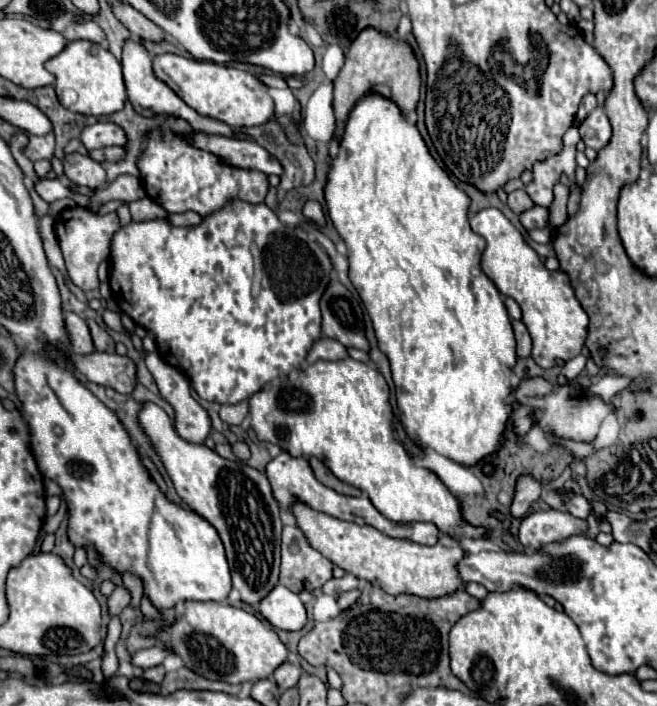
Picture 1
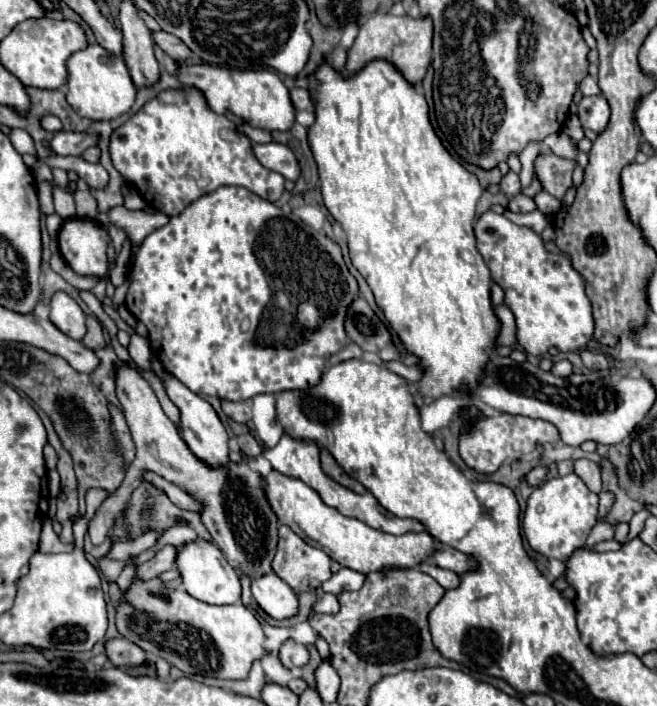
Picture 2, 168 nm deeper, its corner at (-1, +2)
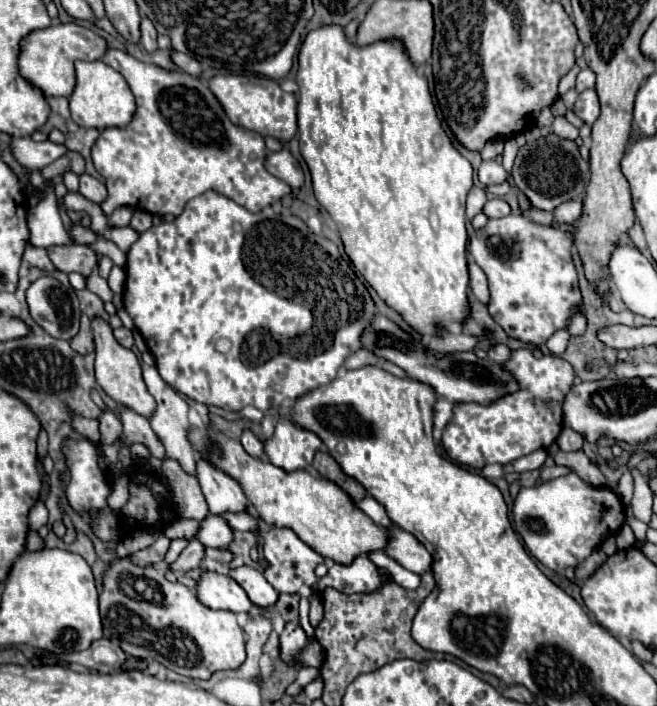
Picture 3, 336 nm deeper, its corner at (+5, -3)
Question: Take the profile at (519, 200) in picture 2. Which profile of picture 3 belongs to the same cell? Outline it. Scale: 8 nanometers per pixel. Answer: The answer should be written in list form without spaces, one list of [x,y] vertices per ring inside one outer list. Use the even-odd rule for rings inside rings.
[[[502,198],[488,200],[486,206],[484,206],[484,214],[486,214],[488,218],[502,218],[502,216],[506,216],[506,214],[510,214],[510,212],[512,212],[512,208],[510,208],[508,202],[502,200]]]

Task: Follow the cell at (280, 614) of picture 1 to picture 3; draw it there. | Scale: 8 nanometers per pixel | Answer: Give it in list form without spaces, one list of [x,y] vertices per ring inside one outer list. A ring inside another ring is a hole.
[[[242,566],[230,572],[230,576],[244,588],[244,592],[248,594],[250,602],[260,606],[260,608],[270,608],[278,602],[278,592],[276,588],[264,578],[264,574],[256,568],[250,566]]]

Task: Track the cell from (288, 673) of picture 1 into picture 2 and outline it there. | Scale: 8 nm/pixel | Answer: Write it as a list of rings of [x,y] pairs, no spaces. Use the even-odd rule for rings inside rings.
[[[288,639],[282,649],[280,649],[280,659],[282,663],[292,669],[292,667],[302,667],[308,663],[308,649],[302,643],[296,643],[292,639]]]

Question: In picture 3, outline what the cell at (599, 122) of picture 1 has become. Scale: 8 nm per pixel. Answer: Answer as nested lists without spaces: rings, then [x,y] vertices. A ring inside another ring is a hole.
[[[584,90],[580,96],[578,96],[578,100],[576,100],[576,104],[574,104],[574,114],[578,116],[578,118],[582,118],[588,126],[592,126],[596,120],[598,120],[598,116],[600,116],[600,104],[598,104],[598,96],[596,96],[596,90]]]

